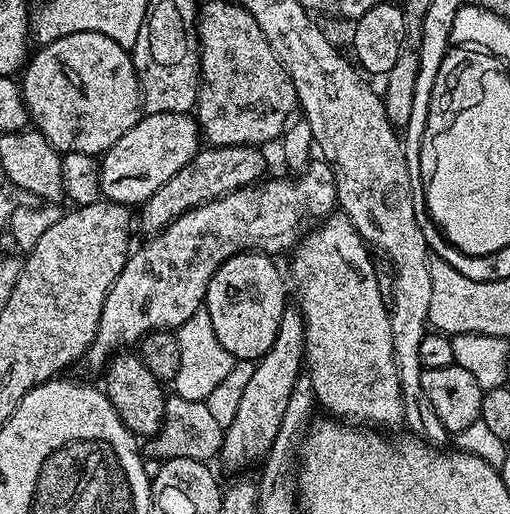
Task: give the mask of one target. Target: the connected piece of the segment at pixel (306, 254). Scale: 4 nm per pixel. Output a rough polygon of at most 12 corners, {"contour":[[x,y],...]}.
{"contour":[[352,222],[293,249],[314,398],[402,419],[390,310]]}

